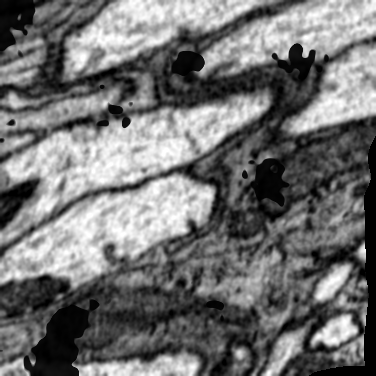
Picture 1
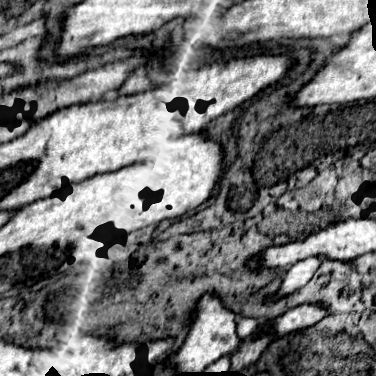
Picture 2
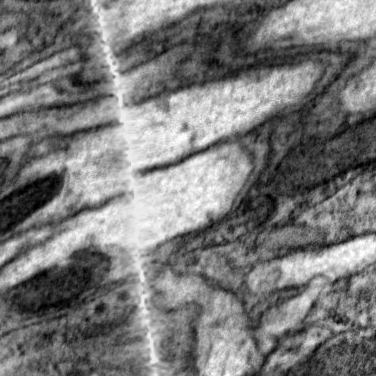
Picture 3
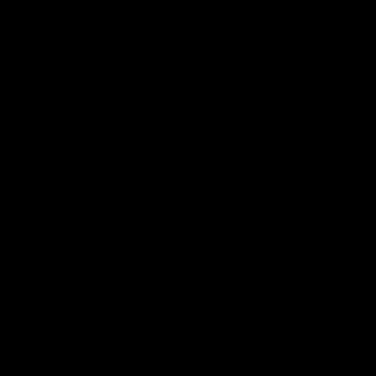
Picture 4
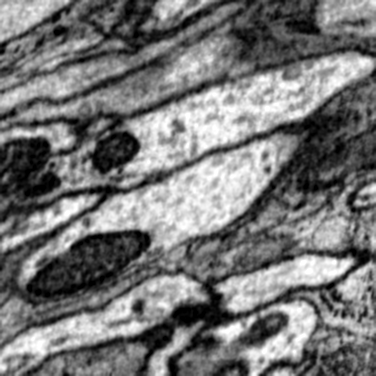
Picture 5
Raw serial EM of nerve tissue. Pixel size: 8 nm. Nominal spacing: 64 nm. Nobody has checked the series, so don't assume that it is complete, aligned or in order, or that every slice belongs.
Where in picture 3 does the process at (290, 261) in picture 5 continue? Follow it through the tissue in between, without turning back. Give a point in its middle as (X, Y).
(346, 260)

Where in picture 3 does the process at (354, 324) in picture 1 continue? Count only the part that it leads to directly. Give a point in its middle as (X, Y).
(294, 348)

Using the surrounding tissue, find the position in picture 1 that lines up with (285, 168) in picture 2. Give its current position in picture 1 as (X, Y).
(304, 188)

